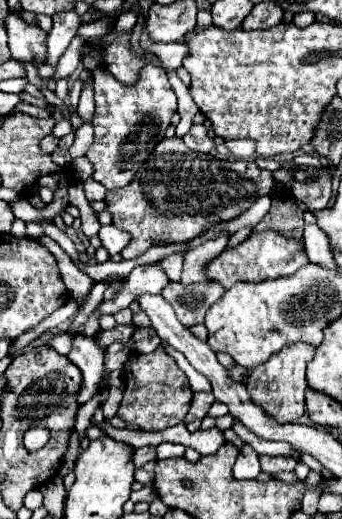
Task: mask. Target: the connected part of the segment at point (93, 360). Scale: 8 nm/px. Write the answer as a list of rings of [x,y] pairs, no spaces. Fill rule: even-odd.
[[[77,333],[73,337],[71,353],[67,355],[83,373],[83,387],[79,391],[77,401],[83,405],[91,399],[91,395],[99,389],[99,381],[103,375],[103,349],[97,345],[95,339]]]

